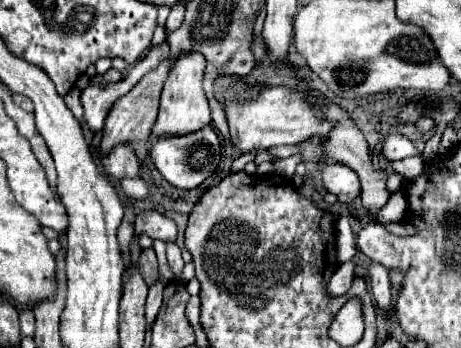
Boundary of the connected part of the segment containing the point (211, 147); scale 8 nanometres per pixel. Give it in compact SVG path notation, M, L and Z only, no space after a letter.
M211 126L201 128L201 132L193 132L191 136L163 136L163 140L159 140L155 148L151 148L151 158L169 184L173 184L175 188L191 190L205 182L219 166L221 142Z

